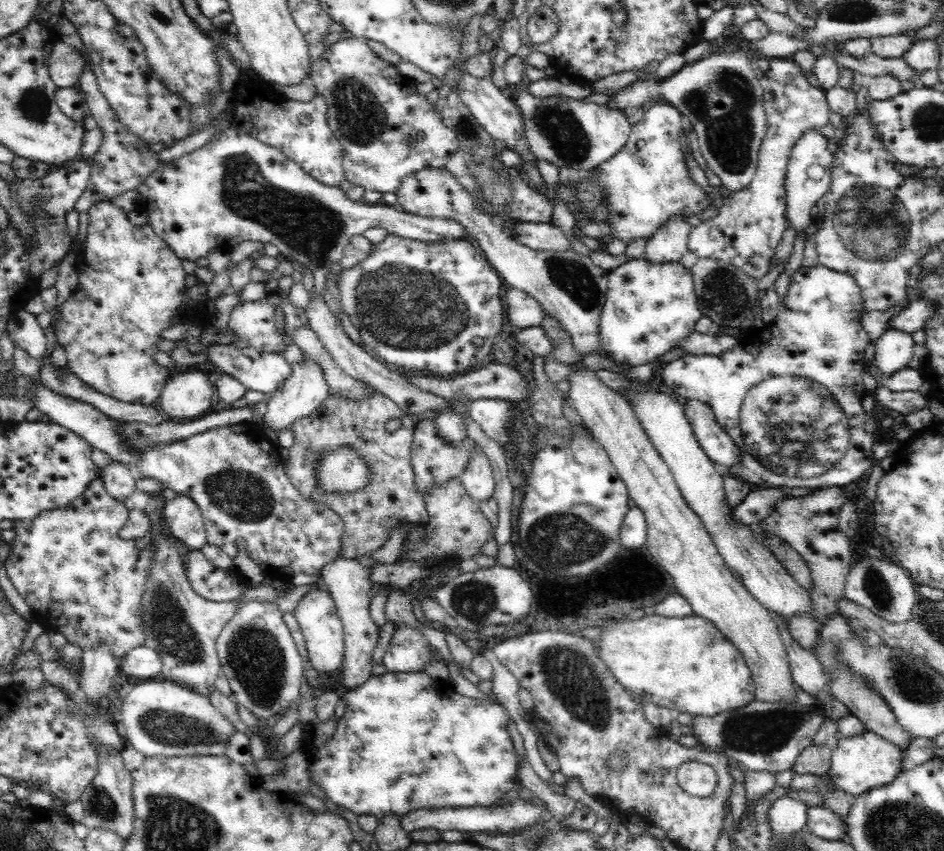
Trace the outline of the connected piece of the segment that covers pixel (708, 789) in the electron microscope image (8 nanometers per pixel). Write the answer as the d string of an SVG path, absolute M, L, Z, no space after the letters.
M698 761L682 763L677 768L677 777L681 788L693 797L706 798L718 786L716 771Z

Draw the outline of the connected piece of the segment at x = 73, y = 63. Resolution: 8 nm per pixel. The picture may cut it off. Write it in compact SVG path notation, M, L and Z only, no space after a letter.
M56 39L47 65L50 78L58 89L76 87L83 67L78 50Z

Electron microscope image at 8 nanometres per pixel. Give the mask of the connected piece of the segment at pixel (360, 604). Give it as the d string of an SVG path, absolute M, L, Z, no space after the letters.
M338 556L334 562L326 564L322 573L324 584L334 599L338 615L344 629L345 653L341 660L342 676L341 687L344 690L354 690L373 676L374 648L376 648L379 635L377 628L369 615L368 590L370 583L367 579L367 563L358 559L345 559Z

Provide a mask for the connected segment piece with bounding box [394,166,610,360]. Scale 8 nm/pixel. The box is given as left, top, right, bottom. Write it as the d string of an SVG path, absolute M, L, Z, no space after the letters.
M430 166L421 168L416 172L407 174L400 182L400 186L394 192L397 198L395 207L406 213L426 218L446 218L453 219L454 222L460 222L461 226L464 226L466 233L470 235L467 240L485 250L486 260L494 266L494 270L497 270L498 274L502 275L508 285L512 285L534 297L541 307L550 313L551 320L557 322L559 328L566 332L572 343L574 343L574 348L582 353L582 356L590 350L599 349L608 360L610 354L605 349L602 349L600 345L600 312L601 306L605 304L608 271L594 265L590 261L590 257L582 257L573 250L537 251L516 242L508 233L504 232L504 228L500 224L494 223L492 216L479 208L477 200L470 193L467 193L459 185L458 180L455 180L454 176L446 172L445 168L430 168Z

